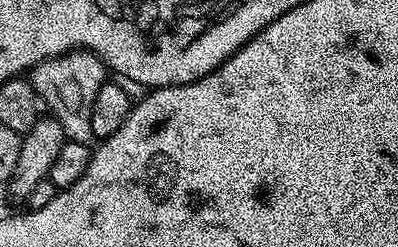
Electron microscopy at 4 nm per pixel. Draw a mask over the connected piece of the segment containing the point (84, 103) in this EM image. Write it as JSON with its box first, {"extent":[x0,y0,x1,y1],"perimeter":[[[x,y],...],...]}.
{"extent":[30,49,106,143],"perimeter":[[[74,49],[60,57],[51,57],[38,62],[30,70],[30,80],[40,96],[43,108],[51,116],[62,123],[62,131],[69,141],[82,141],[85,143],[93,140],[90,127],[90,111],[94,111],[94,95],[105,83],[106,70],[103,61],[83,49]]]}

